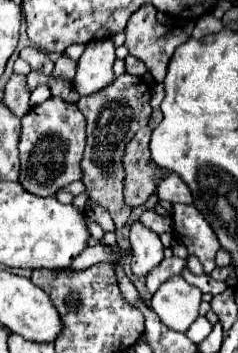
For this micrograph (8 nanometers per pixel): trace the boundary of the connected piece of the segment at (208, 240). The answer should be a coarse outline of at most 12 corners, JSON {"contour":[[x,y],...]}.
{"contour":[[174,205],[174,235],[204,273],[220,243],[194,205]]}

